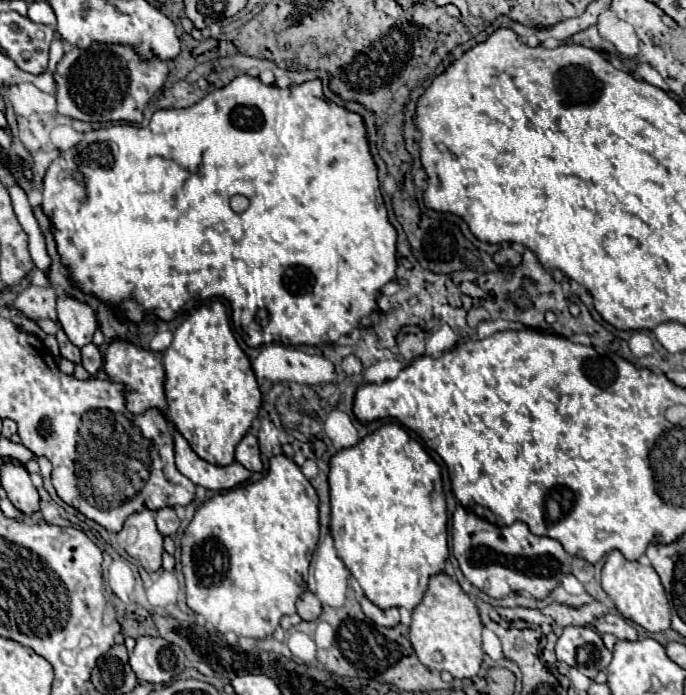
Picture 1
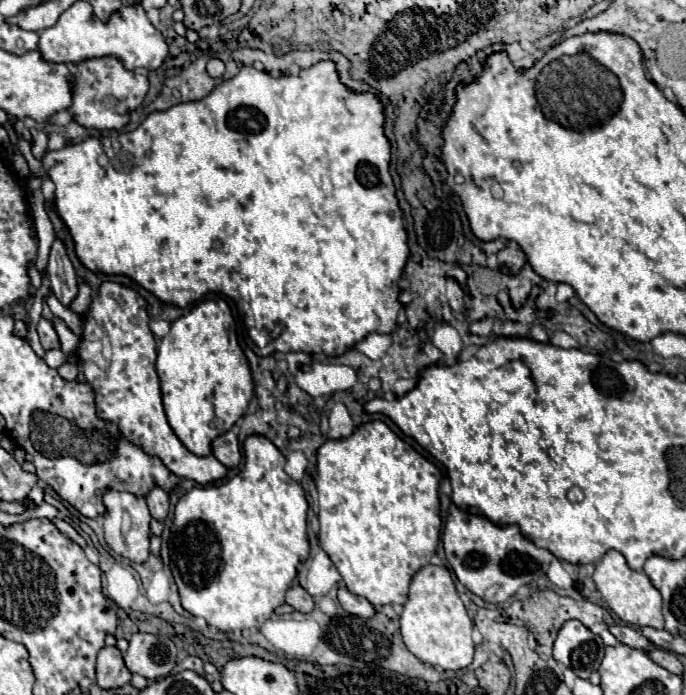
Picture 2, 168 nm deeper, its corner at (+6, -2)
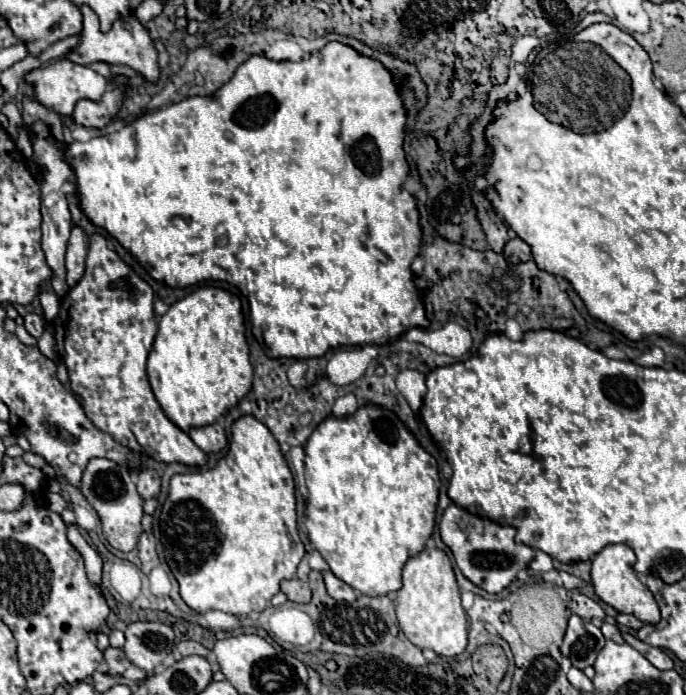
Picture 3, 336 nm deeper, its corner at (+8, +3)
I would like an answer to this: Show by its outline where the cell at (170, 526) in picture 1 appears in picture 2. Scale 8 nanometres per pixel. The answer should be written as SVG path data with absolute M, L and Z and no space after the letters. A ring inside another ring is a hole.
M152 488L148 494L146 494L146 504L148 504L148 510L154 518L158 520L164 520L166 514L168 514L168 508L170 508L170 500L168 500L168 494L166 490L162 488Z

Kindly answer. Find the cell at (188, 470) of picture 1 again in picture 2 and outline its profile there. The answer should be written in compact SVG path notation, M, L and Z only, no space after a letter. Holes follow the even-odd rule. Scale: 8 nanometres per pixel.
M102 282L82 318L84 332L76 348L76 356L86 382L96 392L96 414L106 422L114 422L124 438L142 448L146 454L160 458L176 476L194 480L198 484L210 484L224 478L226 466L222 466L212 454L192 454L178 440L166 420L160 382L154 368L157 342L148 326L150 318L146 300L130 286Z

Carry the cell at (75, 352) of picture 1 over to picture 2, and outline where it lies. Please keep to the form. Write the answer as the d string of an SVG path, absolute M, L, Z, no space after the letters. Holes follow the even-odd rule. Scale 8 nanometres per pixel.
M40 318L40 322L38 322L38 336L40 336L40 342L42 342L42 348L44 348L44 350L60 348L60 342L58 342L58 336L56 336L56 332L54 332L52 322Z

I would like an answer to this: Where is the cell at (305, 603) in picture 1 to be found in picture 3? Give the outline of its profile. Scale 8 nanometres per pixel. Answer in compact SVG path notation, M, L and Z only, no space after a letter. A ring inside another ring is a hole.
M300 579L282 581L282 593L294 603L310 603L310 599L312 599L312 591L310 591L308 583L304 583Z

